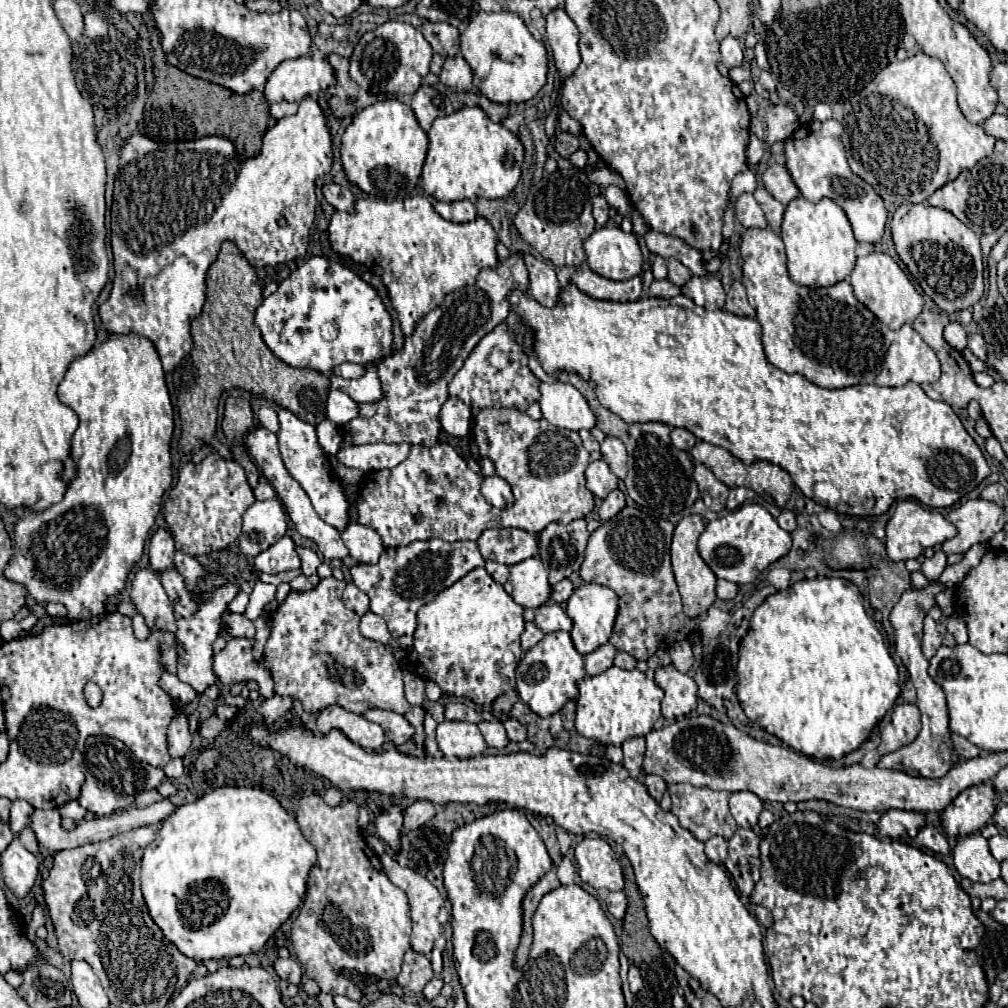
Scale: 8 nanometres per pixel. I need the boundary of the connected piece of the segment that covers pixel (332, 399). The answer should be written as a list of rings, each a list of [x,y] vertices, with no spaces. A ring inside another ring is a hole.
[[[330,391],[328,401],[326,401],[326,415],[336,425],[346,425],[350,419],[358,415],[358,405],[346,393]]]

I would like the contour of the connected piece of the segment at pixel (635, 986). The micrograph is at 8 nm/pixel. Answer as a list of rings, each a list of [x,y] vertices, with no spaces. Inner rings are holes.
[[[630,963],[630,971],[628,971],[628,983],[630,983],[630,991],[632,993],[636,993],[636,991],[640,991],[642,989],[642,977],[640,977],[640,971],[638,971],[638,967],[634,965],[634,963]]]

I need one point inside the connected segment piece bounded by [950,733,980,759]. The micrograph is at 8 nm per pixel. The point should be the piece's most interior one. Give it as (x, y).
(964, 748)

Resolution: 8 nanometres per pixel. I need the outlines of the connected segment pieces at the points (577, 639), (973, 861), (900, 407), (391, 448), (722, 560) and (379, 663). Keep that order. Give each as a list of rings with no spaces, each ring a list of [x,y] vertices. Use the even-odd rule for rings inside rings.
[[[584,583],[568,599],[566,613],[568,613],[568,617],[572,619],[572,625],[574,625],[570,635],[572,635],[576,651],[582,653],[582,655],[588,655],[610,639],[612,627],[614,627],[614,621],[616,621],[616,613],[618,613],[618,597],[612,589],[608,589],[604,585]]]
[[[980,833],[960,839],[952,849],[952,855],[956,871],[970,881],[990,883],[1000,877],[1000,863],[992,857],[988,839]]]
[[[568,285],[562,295],[560,295],[560,303],[556,307],[544,307],[538,301],[534,301],[532,297],[526,297],[520,291],[514,291],[510,295],[510,303],[512,309],[526,321],[526,325],[530,325],[536,333],[536,357],[542,363],[546,373],[558,375],[562,369],[570,371],[570,373],[578,373],[580,377],[588,379],[594,385],[596,397],[598,401],[610,409],[612,413],[620,415],[626,423],[648,423],[648,421],[660,421],[666,423],[670,427],[684,427],[690,433],[694,433],[698,439],[708,441],[712,445],[724,447],[728,449],[734,457],[742,459],[746,465],[750,465],[756,459],[766,459],[770,463],[780,465],[782,469],[786,469],[792,477],[792,481],[800,487],[800,491],[808,498],[812,498],[819,503],[819,499],[814,498],[814,483],[818,481],[826,481],[838,487],[840,491],[840,499],[842,504],[836,507],[836,511],[840,514],[846,515],[882,515],[888,511],[888,507],[898,501],[898,499],[918,499],[922,501],[926,507],[936,507],[936,509],[946,509],[952,507],[960,497],[964,497],[966,493],[970,493],[972,489],[976,489],[988,475],[990,475],[990,467],[980,451],[980,447],[976,445],[976,441],[968,435],[968,431],[964,429],[962,421],[958,419],[958,415],[952,411],[952,407],[948,403],[942,401],[934,401],[930,399],[922,387],[918,383],[908,381],[902,387],[882,387],[882,385],[852,385],[852,387],[844,387],[844,389],[824,389],[818,387],[810,381],[806,381],[802,375],[788,375],[782,369],[774,367],[762,349],[762,327],[756,319],[750,317],[738,317],[734,313],[728,313],[724,309],[716,309],[716,311],[706,311],[702,307],[690,307],[686,309],[688,313],[688,321],[686,327],[680,327],[674,319],[674,299],[656,299],[656,297],[642,297],[638,301],[628,301],[628,303],[616,303],[616,301],[598,301],[588,297],[586,293],[578,291],[576,285]]]
[[[374,443],[374,445],[346,445],[340,447],[336,459],[354,469],[362,469],[364,473],[378,471],[378,469],[392,469],[402,463],[412,445],[388,445],[388,443]]]
[[[750,503],[710,521],[698,539],[698,553],[718,579],[742,585],[752,583],[770,563],[784,557],[790,551],[790,545],[790,535],[780,529],[776,519],[762,505]]]
[[[334,577],[322,579],[312,591],[290,591],[270,617],[270,639],[264,647],[264,661],[270,667],[274,689],[278,695],[294,697],[302,703],[304,711],[316,713],[328,705],[340,705],[352,713],[366,713],[368,709],[388,709],[398,715],[406,715],[412,707],[404,697],[402,671],[392,651],[386,645],[366,639],[358,631],[360,617],[344,607],[342,591],[346,583]]]

